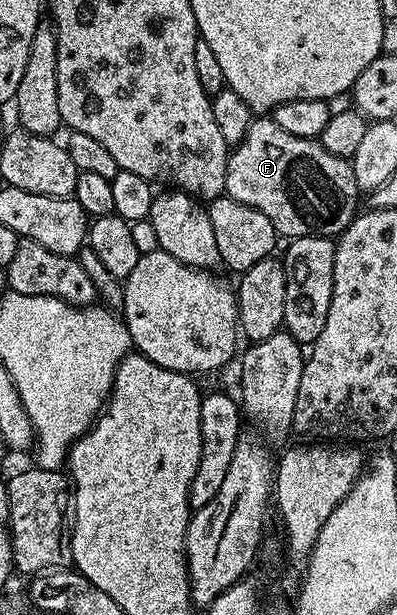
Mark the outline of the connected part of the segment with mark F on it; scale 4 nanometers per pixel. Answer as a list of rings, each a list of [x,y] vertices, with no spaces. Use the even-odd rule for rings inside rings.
[[[269,116],[254,117],[251,128],[247,128],[247,136],[243,136],[240,144],[230,149],[225,194],[239,200],[239,204],[247,204],[263,212],[263,216],[271,220],[278,235],[285,240],[303,236],[339,236],[353,222],[359,210],[359,191],[350,159],[327,152],[327,148],[323,148],[316,138],[291,136],[291,132],[283,132],[283,128],[279,128],[279,124],[275,124]]]

